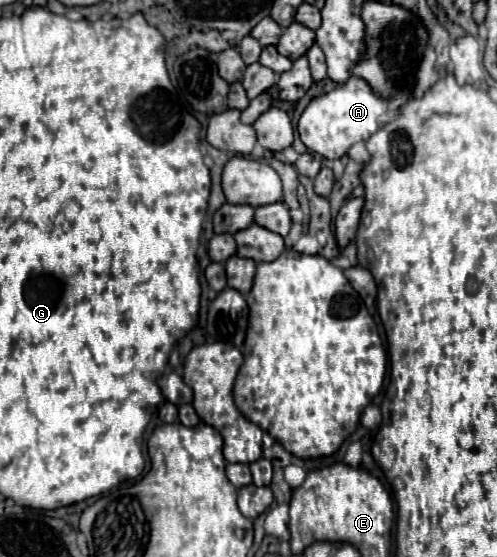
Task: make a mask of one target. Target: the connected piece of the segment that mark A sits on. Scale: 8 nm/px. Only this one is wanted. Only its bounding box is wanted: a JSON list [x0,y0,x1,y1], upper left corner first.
[297,75,387,159]

